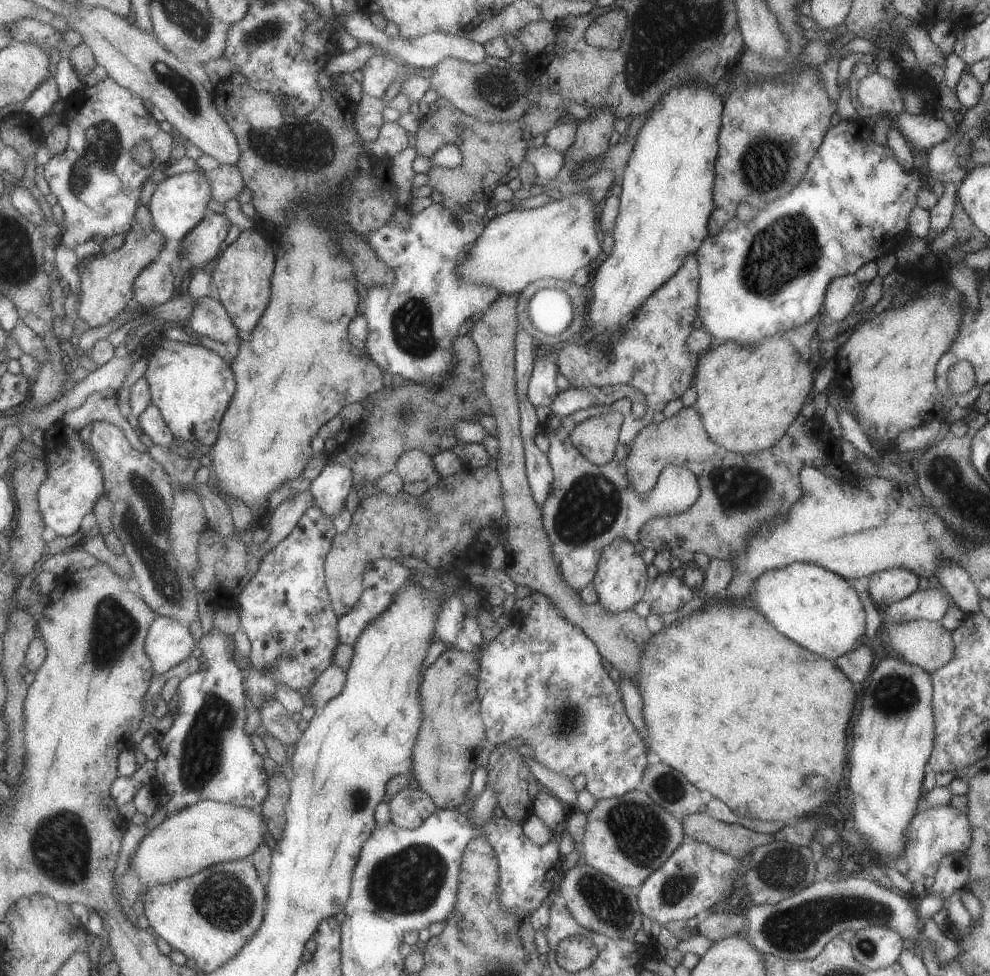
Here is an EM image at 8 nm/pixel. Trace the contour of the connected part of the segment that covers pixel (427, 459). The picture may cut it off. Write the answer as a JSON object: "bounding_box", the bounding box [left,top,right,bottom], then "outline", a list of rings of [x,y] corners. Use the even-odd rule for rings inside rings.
{"bounding_box":[397,449,437,482],"outline":[[[412,449],[406,452],[398,462],[397,472],[404,482],[428,481],[437,474],[436,462],[429,452],[420,449]]]}

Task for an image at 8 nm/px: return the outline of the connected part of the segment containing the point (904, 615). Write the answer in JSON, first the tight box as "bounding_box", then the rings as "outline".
{"bounding_box":[881,588,957,622],"outline":[[[944,588],[914,591],[914,594],[904,600],[889,604],[881,618],[890,618],[898,622],[910,622],[916,619],[941,621],[950,606],[957,606],[946,593]]]}

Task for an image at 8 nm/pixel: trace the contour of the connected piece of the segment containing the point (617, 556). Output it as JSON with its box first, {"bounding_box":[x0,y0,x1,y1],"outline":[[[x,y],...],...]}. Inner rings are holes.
{"bounding_box":[593,538,650,614],"outline":[[[623,538],[614,540],[602,553],[597,576],[593,578],[598,603],[612,614],[620,614],[625,610],[633,609],[640,600],[646,599],[650,580],[646,572],[647,562],[634,548],[634,544]]]}

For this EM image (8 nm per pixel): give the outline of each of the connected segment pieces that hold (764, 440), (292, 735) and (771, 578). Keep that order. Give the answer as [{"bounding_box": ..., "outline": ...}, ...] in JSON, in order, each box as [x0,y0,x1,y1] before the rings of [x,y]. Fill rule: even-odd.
[{"bounding_box":[692,337,814,454],"outline":[[[784,337],[762,338],[754,346],[740,346],[738,342],[719,342],[698,359],[693,386],[698,400],[692,406],[702,416],[702,424],[710,440],[724,446],[730,452],[742,454],[757,453],[774,446],[786,434],[802,406],[811,401],[814,394],[814,380],[809,367],[810,361],[803,360],[798,349]]]},{"bounding_box":[258,700,304,746],"outline":[[[266,700],[266,704],[258,708],[262,724],[267,733],[282,740],[286,746],[298,746],[298,742],[304,738],[304,733],[294,722],[294,713],[290,712],[286,705],[279,700]]]},{"bounding_box":[749,562,866,662],"outline":[[[794,562],[780,570],[768,570],[754,582],[749,598],[754,608],[780,634],[830,662],[848,654],[866,640],[866,613],[858,592],[848,579],[816,566]]]}]

